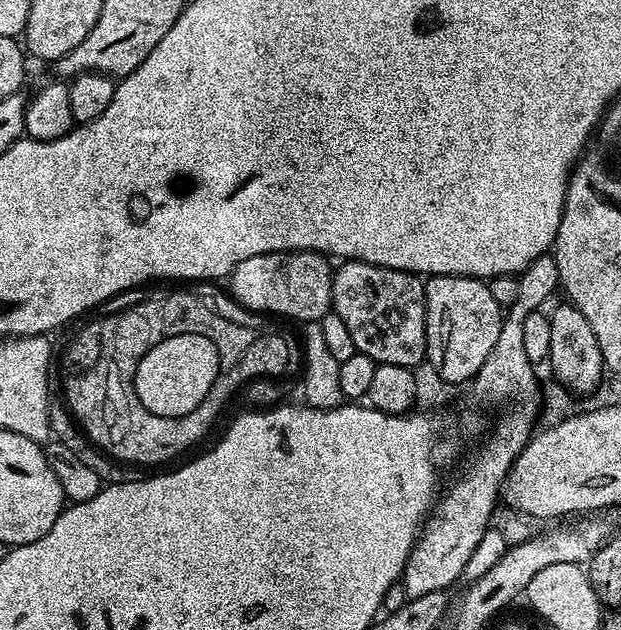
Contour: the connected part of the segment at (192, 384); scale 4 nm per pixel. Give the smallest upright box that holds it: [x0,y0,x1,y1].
[134,334,220,417]

